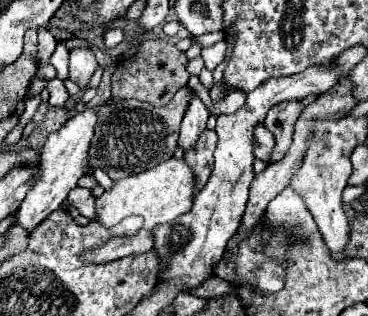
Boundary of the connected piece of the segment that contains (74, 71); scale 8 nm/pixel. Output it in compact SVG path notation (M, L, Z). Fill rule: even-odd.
M92 48L70 50L70 80L74 80L80 88L88 84L96 68L98 68L98 62L96 62Z

